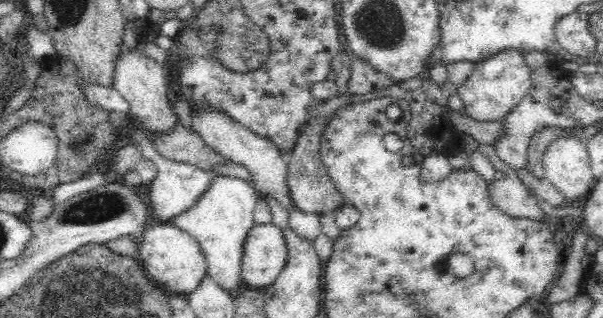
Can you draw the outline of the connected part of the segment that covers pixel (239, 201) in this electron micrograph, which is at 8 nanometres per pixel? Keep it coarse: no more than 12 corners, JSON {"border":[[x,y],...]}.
{"border":[[215,175],[172,223],[197,239],[207,275],[243,285],[242,245],[259,193]]}

